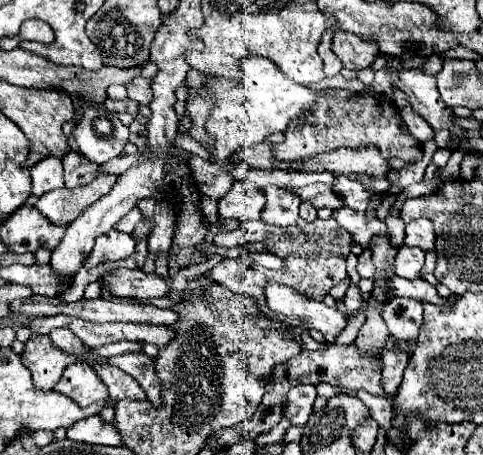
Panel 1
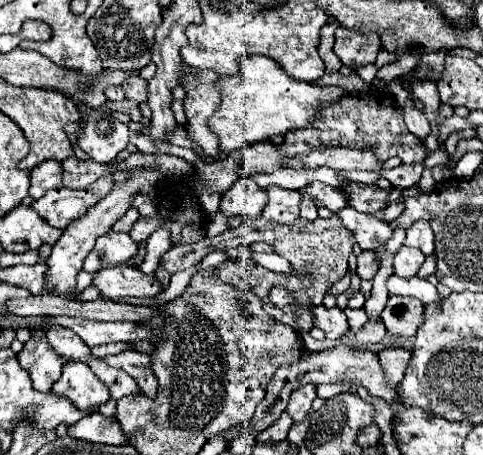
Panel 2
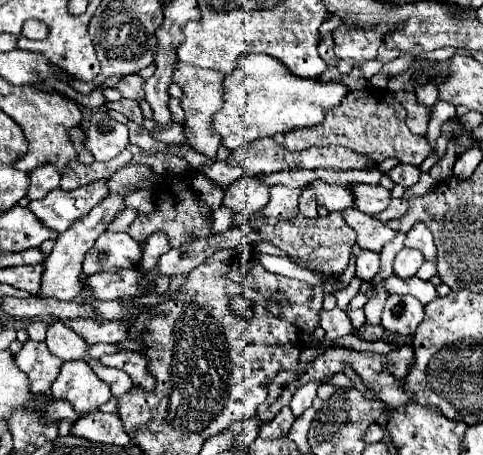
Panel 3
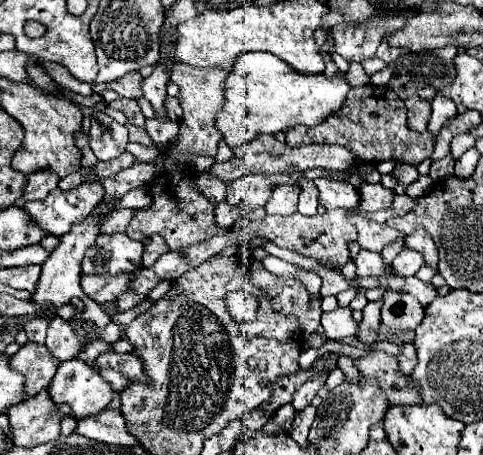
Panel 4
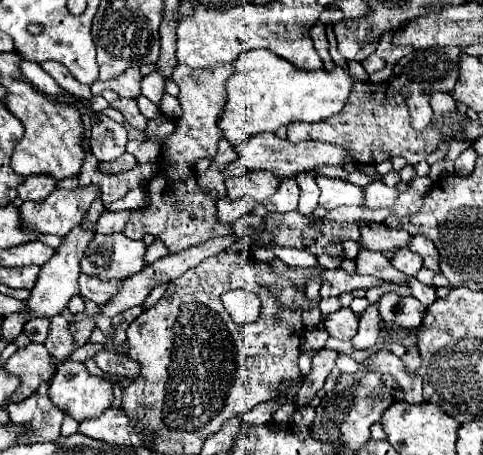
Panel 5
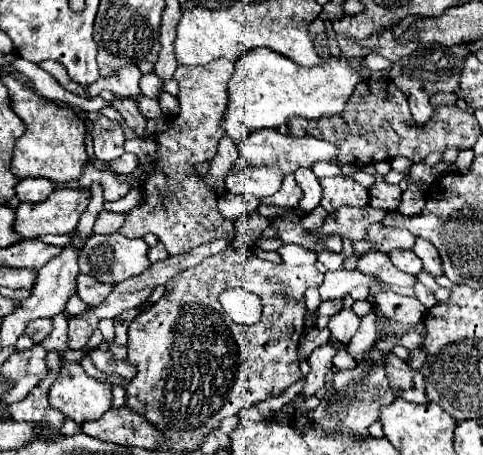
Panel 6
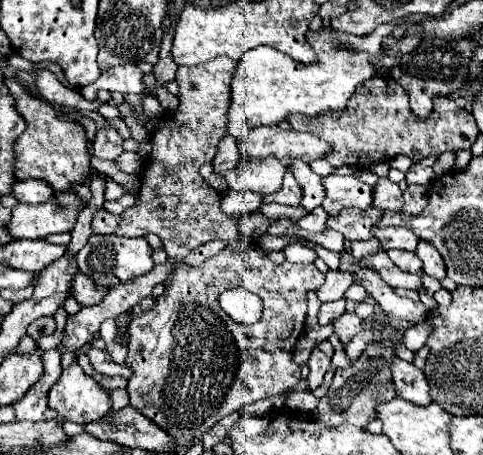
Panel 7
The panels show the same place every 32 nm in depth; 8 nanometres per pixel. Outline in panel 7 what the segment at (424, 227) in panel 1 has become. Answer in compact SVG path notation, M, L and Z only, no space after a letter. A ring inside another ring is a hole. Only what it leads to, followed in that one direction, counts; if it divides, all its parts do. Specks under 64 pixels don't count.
M420 240L414 252L416 252L416 256L424 262L424 268L422 268L424 274L428 274L428 276L432 276L432 278L436 278L436 280L440 280L440 278L446 276L442 256L440 256L440 252L438 252L430 242Z

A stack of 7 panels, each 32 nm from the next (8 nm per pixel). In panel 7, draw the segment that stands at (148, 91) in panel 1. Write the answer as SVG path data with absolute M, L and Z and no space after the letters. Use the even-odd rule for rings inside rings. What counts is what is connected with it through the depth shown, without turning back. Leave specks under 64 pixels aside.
M124 64L112 68L112 72L102 74L94 84L82 88L82 96L86 100L94 100L98 90L110 90L120 94L140 94L142 92L142 72L136 64Z

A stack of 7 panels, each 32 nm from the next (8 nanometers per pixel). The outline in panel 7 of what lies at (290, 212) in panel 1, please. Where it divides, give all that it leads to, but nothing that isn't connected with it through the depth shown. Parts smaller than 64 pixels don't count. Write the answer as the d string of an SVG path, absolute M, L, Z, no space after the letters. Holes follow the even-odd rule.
M286 172L282 188L276 194L266 196L264 202L276 202L276 204L284 204L284 206L298 206L300 204L300 196L302 196L302 188L294 180L292 172Z

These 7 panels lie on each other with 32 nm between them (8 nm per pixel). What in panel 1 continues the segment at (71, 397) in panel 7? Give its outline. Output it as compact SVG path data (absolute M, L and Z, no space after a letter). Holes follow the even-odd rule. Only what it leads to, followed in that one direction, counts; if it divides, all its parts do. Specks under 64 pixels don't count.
M70 364L54 386L54 390L76 400L76 404L80 406L108 400L106 384L88 364Z

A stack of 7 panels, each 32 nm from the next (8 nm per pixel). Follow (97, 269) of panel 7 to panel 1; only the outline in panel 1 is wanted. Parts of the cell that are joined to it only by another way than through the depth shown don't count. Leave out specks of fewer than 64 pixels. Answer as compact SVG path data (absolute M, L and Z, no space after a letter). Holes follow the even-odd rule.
M112 230L108 234L102 234L96 238L96 244L90 252L86 268L94 268L100 262L114 262L130 256L134 252L136 240L130 234L124 234L120 230Z

